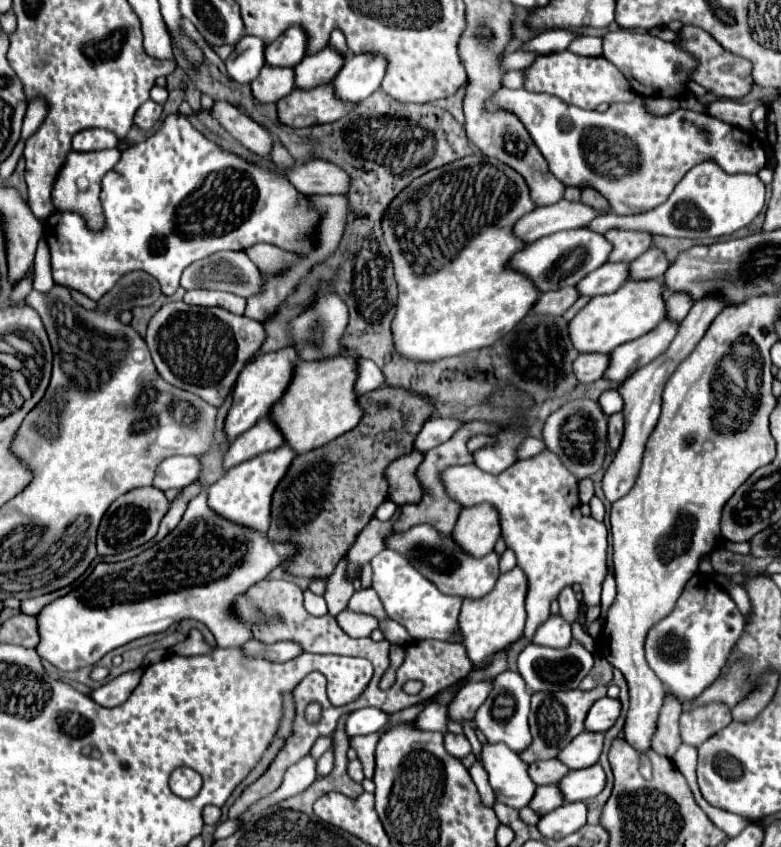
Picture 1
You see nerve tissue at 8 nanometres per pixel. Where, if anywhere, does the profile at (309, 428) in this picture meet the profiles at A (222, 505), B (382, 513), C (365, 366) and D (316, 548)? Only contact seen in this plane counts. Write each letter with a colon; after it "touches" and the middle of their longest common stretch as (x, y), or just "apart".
A: touches (291, 447)
B: apart
C: touches (357, 377)
D: touches (341, 434)

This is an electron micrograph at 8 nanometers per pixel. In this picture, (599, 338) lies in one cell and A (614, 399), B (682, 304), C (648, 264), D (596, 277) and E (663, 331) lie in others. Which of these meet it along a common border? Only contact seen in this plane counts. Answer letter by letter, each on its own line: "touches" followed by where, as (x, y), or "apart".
A: apart
B: touches (665, 305)
C: touches (645, 279)
D: touches (611, 292)
E: touches (630, 339)

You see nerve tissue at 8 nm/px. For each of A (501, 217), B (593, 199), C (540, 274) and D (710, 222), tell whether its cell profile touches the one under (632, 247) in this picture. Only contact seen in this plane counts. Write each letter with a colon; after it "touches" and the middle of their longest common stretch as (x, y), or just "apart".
A: apart
B: apart
C: touches (611, 243)
D: touches (630, 229)

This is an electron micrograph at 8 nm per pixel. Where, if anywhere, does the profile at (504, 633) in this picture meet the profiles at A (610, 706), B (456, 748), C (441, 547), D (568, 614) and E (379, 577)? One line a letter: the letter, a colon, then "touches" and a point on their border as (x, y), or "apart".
A: apart
B: apart
C: touches (487, 592)
D: apart
E: touches (457, 621)

